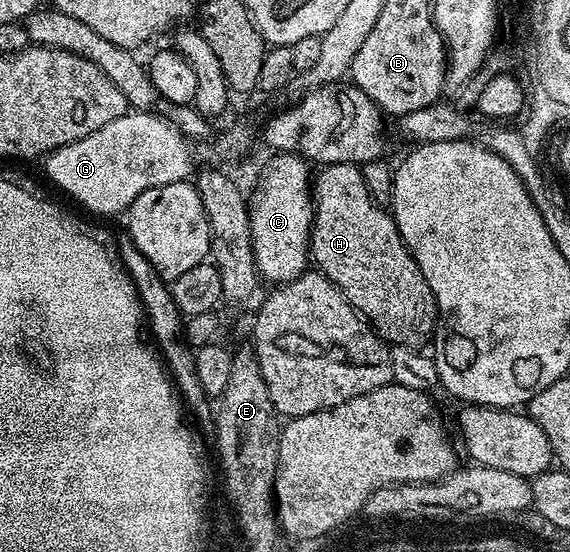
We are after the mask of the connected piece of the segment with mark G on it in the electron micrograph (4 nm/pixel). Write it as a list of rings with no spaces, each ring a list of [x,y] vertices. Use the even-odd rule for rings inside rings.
[[[130,110],[115,118],[115,122],[99,126],[95,134],[87,134],[79,142],[50,152],[43,164],[50,182],[62,188],[71,199],[78,200],[87,211],[113,216],[128,210],[143,190],[189,180],[195,172],[192,146],[188,136],[156,112]]]

